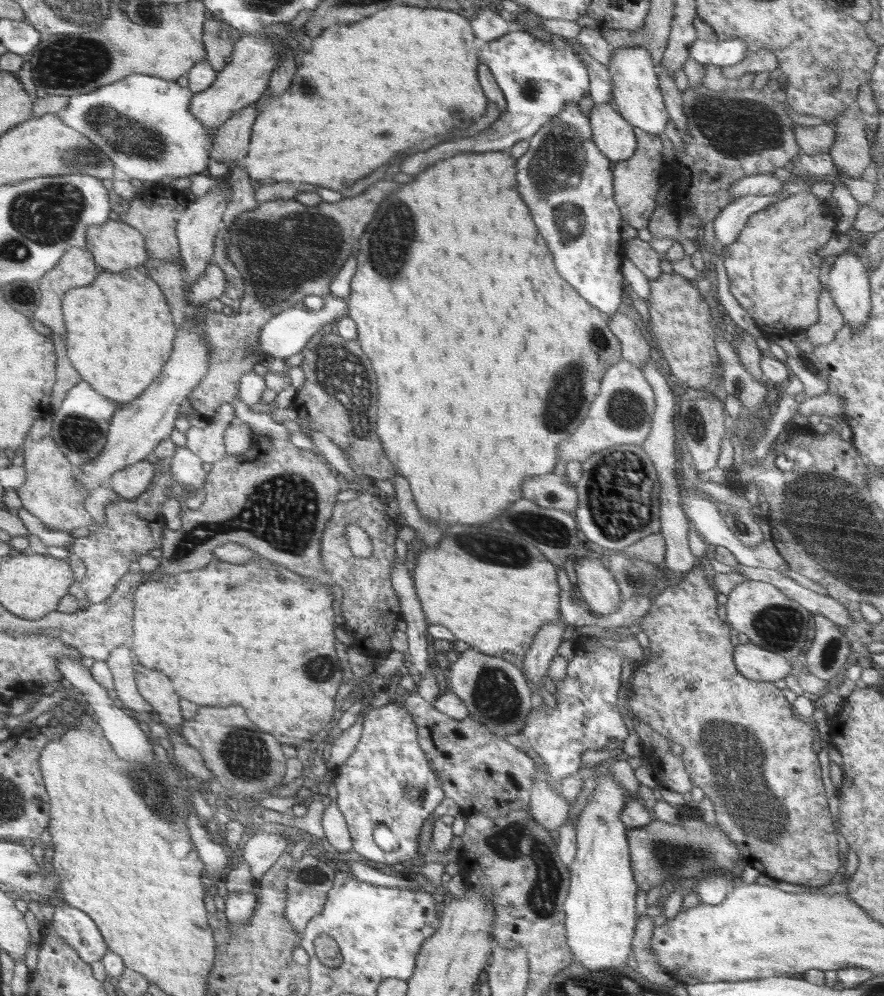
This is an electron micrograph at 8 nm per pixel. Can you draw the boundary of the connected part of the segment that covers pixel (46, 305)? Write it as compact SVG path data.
M70 248L69 252L66 252L61 258L60 262L54 269L50 269L44 277L37 283L40 286L41 301L34 312L34 318L40 320L42 324L50 326L51 332L66 338L66 328L64 328L64 319L61 307L61 298L64 293L70 288L76 288L81 286L92 285L97 280L98 270L96 270L96 263L94 262L93 254L87 249Z

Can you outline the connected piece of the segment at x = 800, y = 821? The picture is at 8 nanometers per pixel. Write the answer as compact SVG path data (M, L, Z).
M707 559L702 560L702 564L694 566L693 569L672 585L663 586L656 592L651 602L650 609L647 614L639 620L640 628L649 638L649 649L651 657L636 669L635 675L632 676L630 691L630 715L634 721L639 720L644 724L652 727L654 732L661 734L664 738L670 740L671 743L680 744L683 748L681 759L688 773L693 786L701 788L704 796L712 802L714 812L716 812L716 822L720 829L724 831L728 837L738 847L744 861L752 868L756 868L761 873L763 880L778 880L790 882L790 884L801 884L804 886L826 886L830 880L834 878L834 874L840 868L840 856L838 855L838 831L832 822L830 809L828 809L828 799L824 791L824 782L822 781L822 772L820 771L820 763L817 753L812 749L812 743L816 740L816 729L814 726L806 723L805 719L798 716L793 705L781 693L773 682L755 682L742 676L735 667L733 661L733 650L735 646L730 643L730 635L732 628L727 622L719 619L716 614L718 603L716 597L718 591L712 586L711 572Z

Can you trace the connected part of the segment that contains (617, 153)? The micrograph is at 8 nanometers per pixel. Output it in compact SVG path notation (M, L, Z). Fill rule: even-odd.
M595 104L590 110L592 142L609 161L628 160L637 148L633 127L613 105Z

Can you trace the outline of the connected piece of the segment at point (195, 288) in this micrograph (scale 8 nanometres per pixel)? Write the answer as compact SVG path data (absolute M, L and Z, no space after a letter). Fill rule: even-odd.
M215 263L214 266L209 266L205 270L200 280L193 282L192 288L185 292L185 300L206 304L209 300L224 294L224 288L226 288L226 275Z

